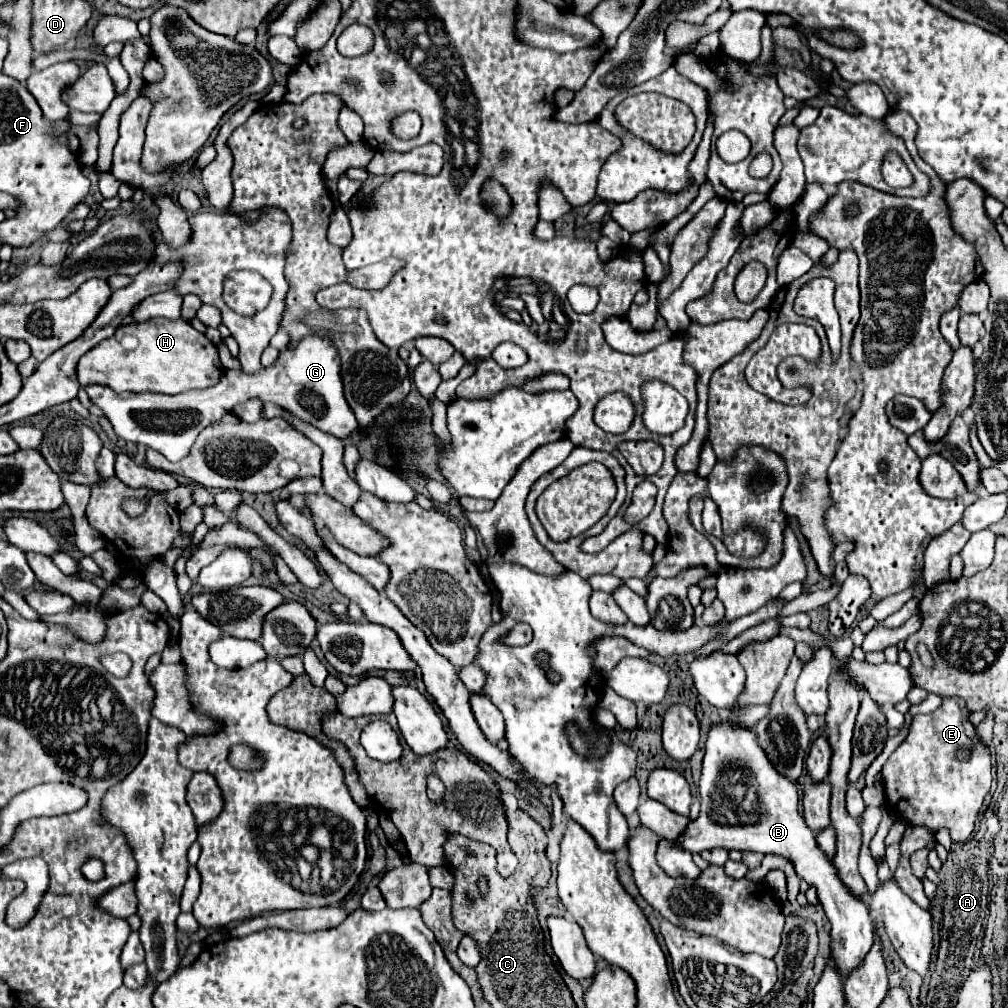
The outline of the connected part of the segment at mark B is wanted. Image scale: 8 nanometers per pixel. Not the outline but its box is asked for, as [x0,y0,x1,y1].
[670,721,874,977]

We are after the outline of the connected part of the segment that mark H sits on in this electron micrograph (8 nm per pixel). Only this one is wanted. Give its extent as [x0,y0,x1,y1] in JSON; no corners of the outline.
[76,319,224,395]

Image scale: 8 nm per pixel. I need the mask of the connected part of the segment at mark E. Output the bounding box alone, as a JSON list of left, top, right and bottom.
[882,697,992,843]

